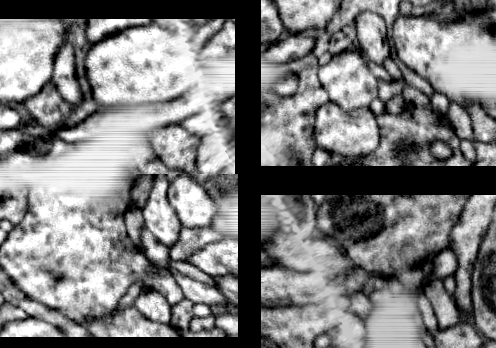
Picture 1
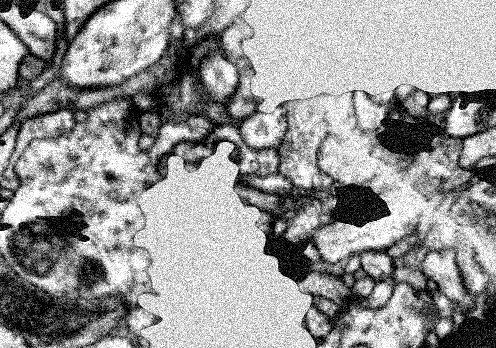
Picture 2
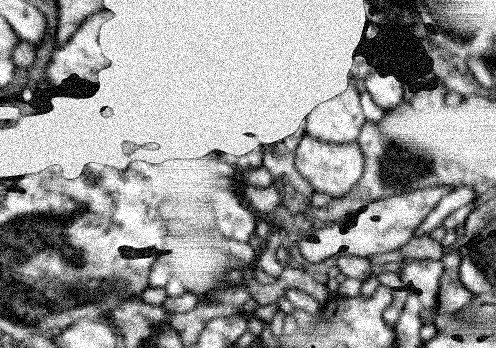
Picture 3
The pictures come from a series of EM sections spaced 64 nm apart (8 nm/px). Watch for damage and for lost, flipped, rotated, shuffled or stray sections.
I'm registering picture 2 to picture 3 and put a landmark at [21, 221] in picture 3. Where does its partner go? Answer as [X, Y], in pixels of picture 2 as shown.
[34, 224]

